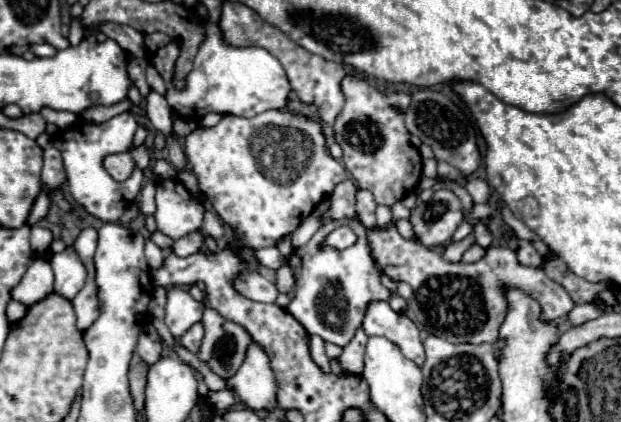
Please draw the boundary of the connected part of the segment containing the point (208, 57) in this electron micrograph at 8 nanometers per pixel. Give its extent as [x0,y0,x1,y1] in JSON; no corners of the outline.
[146,24,290,120]

